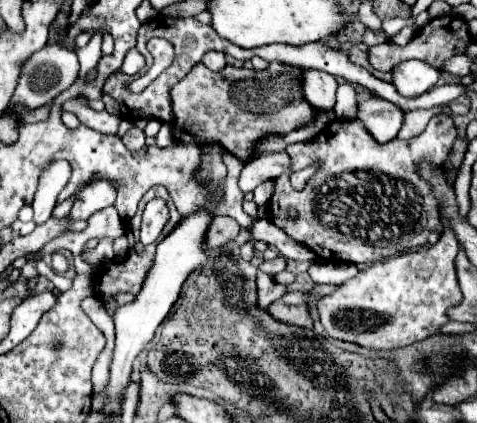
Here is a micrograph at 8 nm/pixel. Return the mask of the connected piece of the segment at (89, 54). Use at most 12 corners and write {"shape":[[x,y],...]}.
{"shape":[[102,32],[76,47],[79,77],[96,67],[102,56]]}

